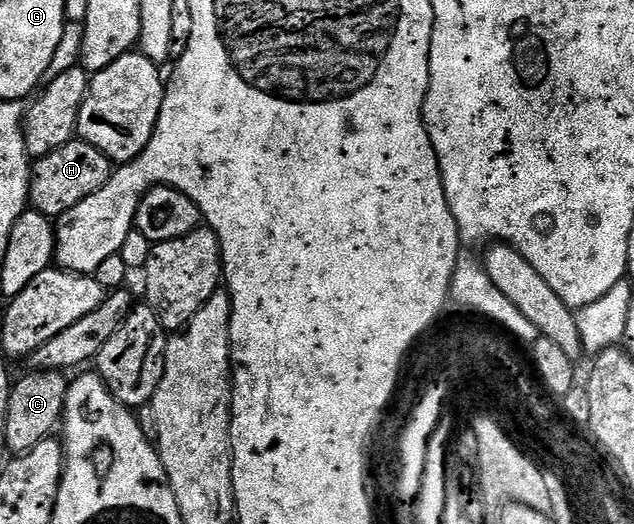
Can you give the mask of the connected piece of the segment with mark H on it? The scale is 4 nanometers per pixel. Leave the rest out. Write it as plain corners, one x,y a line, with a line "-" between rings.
81,140
64,144
56,148
56,152
33,163
30,171
29,205
41,214
47,214
51,220
56,220
64,212
76,208
80,200
92,196
92,192
100,192
114,175
115,169
115,163
104,156
100,148
92,148
92,144

